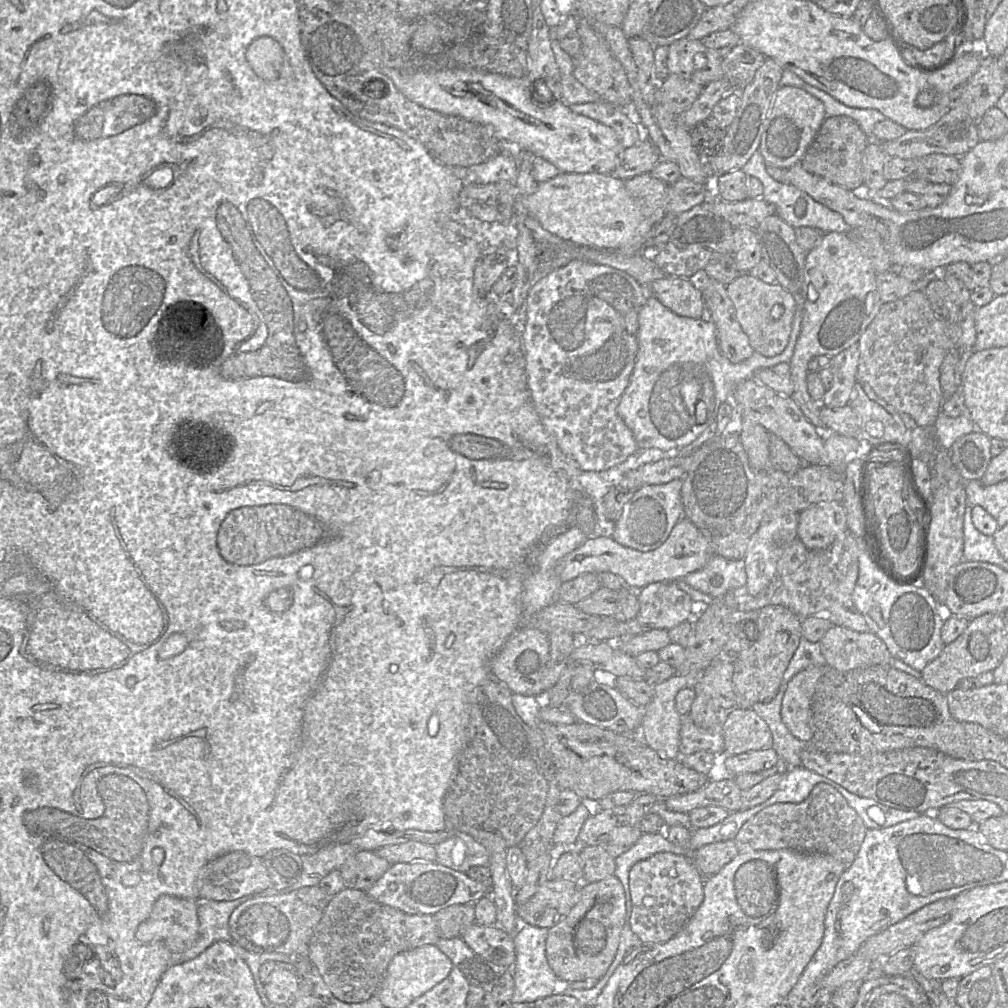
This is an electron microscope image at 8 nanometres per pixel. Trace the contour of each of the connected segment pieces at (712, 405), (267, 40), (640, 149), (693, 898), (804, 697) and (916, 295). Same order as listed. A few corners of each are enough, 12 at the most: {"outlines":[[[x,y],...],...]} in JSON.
{"outlines":[[[650,295],[617,407],[639,449],[691,455],[717,436],[720,405],[773,357],[733,364],[708,317]],[[258,37],[246,60],[259,77],[280,75],[283,50],[274,38]],[[646,137],[623,150],[612,174],[628,180],[661,160]],[[659,852],[629,872],[630,927],[675,936],[704,898],[690,857]],[[810,665],[788,682],[781,719],[810,742],[812,697],[824,666]],[[922,290],[882,303],[856,381],[917,425],[953,348]]]}

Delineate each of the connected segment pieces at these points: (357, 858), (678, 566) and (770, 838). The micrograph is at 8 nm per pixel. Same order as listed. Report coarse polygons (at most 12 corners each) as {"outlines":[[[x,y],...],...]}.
{"outlines":[[[340,867],[308,957],[333,996],[377,995],[394,956],[441,938],[434,915],[370,898],[390,867]],[[683,517],[649,552],[598,533],[564,556],[564,583],[611,572],[638,591],[702,569],[712,552]],[[818,783],[775,803],[733,839],[738,853],[791,849],[847,867],[867,831]]]}

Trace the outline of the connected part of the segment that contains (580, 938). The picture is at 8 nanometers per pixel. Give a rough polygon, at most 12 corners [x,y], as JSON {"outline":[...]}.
{"outline":[[615,875],[582,883],[549,928],[560,985],[600,980],[625,924]]}

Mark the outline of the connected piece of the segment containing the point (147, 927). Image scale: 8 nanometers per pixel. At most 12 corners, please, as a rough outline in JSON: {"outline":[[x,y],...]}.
{"outline":[[162,895],[137,927],[173,954],[194,944],[197,901]]}

